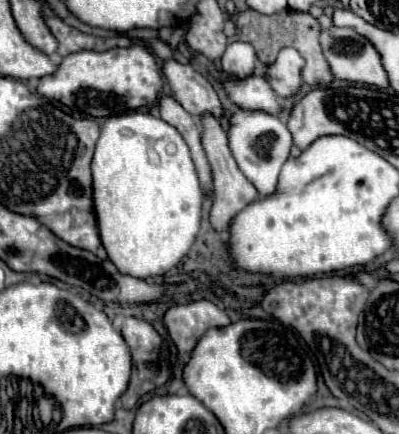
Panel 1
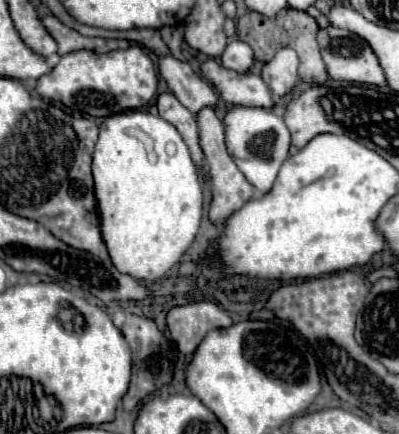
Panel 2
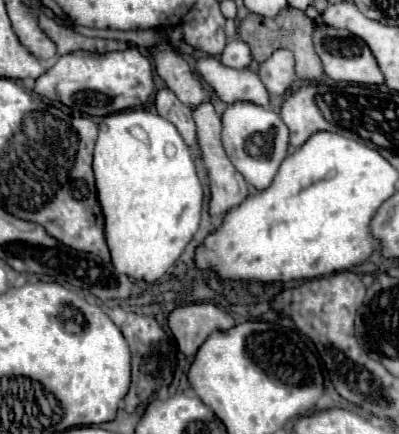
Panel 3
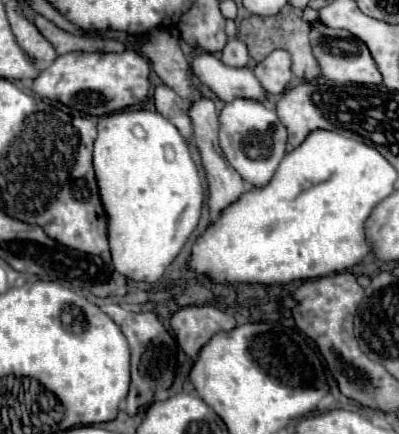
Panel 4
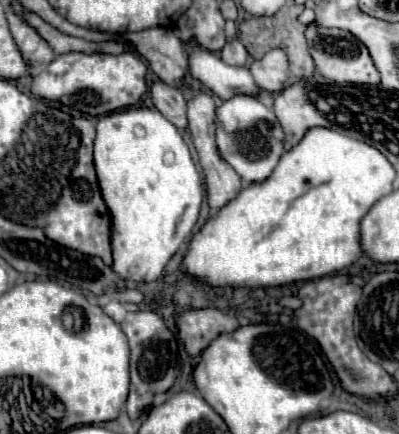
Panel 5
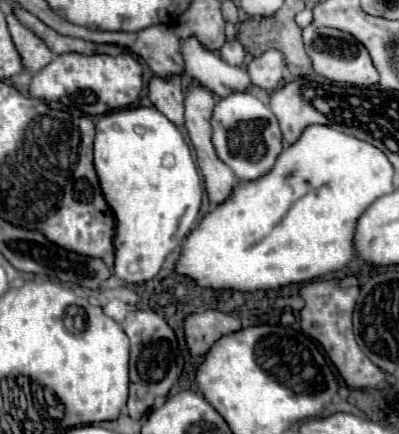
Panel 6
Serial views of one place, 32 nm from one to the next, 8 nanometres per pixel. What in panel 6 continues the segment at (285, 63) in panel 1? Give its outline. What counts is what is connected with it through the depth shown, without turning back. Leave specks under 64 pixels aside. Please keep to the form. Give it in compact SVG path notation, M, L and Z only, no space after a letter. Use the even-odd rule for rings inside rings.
M268 50L248 64L248 74L250 74L250 80L254 86L260 86L260 88L272 92L280 86L280 82L284 78L284 68L286 68L286 64L284 64L282 54L276 50Z

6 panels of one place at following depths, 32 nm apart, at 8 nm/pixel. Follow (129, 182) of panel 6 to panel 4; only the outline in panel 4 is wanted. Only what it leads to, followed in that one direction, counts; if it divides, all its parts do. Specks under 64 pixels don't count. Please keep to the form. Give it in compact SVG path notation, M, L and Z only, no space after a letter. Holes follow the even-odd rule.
M124 109L102 116L94 142L94 170L108 214L108 238L116 272L128 280L152 284L174 258L174 262L186 263L204 204L209 209L207 185L200 182L198 168L178 128L148 109Z

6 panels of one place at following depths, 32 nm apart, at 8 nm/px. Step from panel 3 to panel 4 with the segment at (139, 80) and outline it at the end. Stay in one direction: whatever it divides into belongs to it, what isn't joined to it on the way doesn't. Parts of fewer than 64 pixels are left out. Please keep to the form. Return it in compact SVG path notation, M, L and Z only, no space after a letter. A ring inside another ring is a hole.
M126 50L122 54L70 52L58 56L48 68L44 68L34 78L32 90L42 98L58 100L84 114L104 116L140 104L150 92L148 74L150 74L150 64L136 50Z

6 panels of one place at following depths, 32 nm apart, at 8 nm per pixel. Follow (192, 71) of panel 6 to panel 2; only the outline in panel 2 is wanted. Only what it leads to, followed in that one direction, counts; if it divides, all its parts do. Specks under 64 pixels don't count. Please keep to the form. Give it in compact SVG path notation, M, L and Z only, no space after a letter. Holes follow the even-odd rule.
M208 58L200 66L204 78L220 92L228 104L272 108L272 94L264 80L252 72L234 72L224 68L218 60Z

